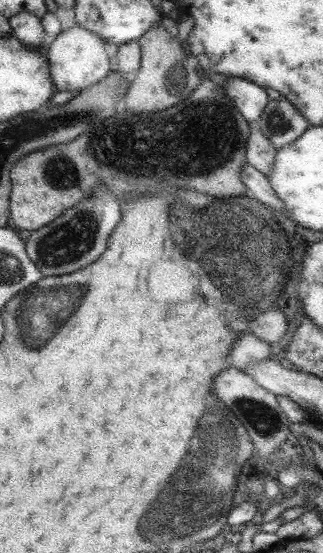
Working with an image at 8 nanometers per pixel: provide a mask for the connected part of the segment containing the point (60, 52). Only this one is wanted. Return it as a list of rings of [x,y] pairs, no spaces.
[[[77,24],[68,30],[61,31],[51,39],[44,50],[44,55],[50,82],[55,90],[60,92],[62,90],[80,90],[102,80],[110,72],[104,45],[102,39]]]

